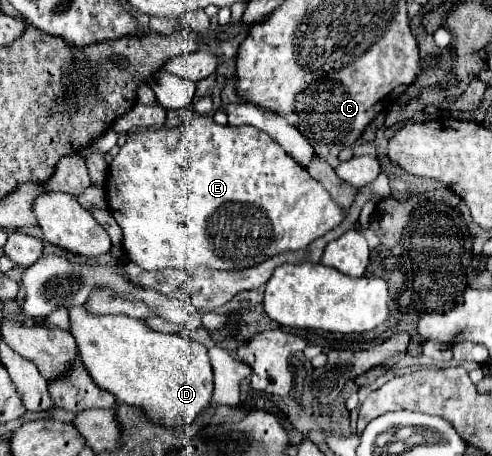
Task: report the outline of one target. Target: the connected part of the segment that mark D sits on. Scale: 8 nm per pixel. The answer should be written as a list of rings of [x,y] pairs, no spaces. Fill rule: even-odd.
[[[70,307],[70,321],[70,333],[76,339],[82,363],[86,365],[90,377],[96,381],[96,385],[114,393],[120,403],[142,407],[152,421],[160,421],[166,427],[190,426],[196,415],[208,405],[212,395],[212,365],[204,345],[176,333],[166,335],[152,331],[144,325],[144,321],[130,319],[126,315],[90,315],[86,307]]]

